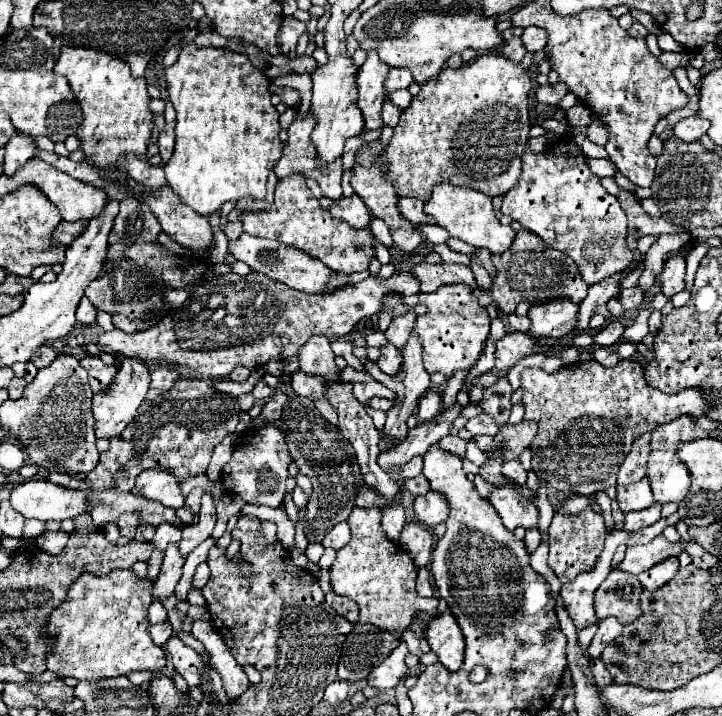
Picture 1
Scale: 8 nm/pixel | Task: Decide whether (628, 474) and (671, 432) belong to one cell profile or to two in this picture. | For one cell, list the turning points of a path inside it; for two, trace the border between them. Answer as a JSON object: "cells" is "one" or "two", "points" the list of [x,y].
{"cells":"two","points":[[648,476],[648,463],[649,456],[651,453],[650,445],[652,442],[651,433]]}

